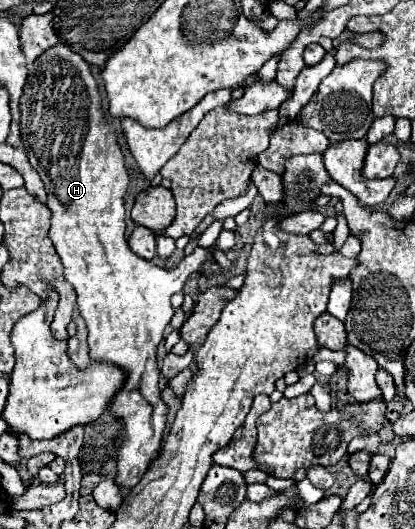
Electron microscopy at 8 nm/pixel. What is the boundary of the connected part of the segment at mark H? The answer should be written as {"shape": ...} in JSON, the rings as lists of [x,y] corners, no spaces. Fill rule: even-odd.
{"shape":[[[63,44],[47,50],[45,56],[39,56],[39,62],[29,66],[27,88],[23,90],[21,96],[21,136],[25,144],[25,154],[47,188],[49,196],[47,206],[53,214],[49,238],[53,240],[57,254],[63,258],[65,280],[77,292],[77,306],[89,330],[89,356],[93,362],[109,362],[125,372],[125,384],[109,402],[109,410],[113,416],[117,416],[119,422],[115,484],[121,490],[129,490],[139,482],[139,478],[147,472],[147,468],[157,460],[161,452],[169,406],[163,402],[159,390],[157,348],[163,340],[165,326],[175,314],[169,298],[171,294],[179,292],[185,286],[189,274],[197,272],[201,264],[209,256],[213,256],[215,250],[227,252],[235,246],[235,230],[221,228],[221,234],[217,236],[213,246],[209,248],[197,246],[193,254],[185,256],[173,270],[165,270],[131,252],[125,240],[125,210],[123,210],[123,194],[129,184],[125,160],[119,150],[113,128],[103,118],[97,82],[91,76],[89,64]],[[131,468],[137,468],[139,476],[131,478]]]}

